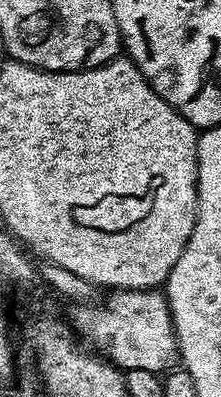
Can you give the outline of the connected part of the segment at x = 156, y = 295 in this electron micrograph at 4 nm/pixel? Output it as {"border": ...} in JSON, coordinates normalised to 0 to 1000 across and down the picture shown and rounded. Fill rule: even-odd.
{"border":[[[688,725],[529,730],[489,743],[466,763],[357,766],[326,778],[339,781],[321,791],[339,809],[335,839],[434,894],[480,902],[561,937],[656,929],[661,937],[738,947],[796,929],[819,912],[810,864],[792,859],[792,819],[774,804],[774,778],[756,771],[751,738],[733,728]]]}

